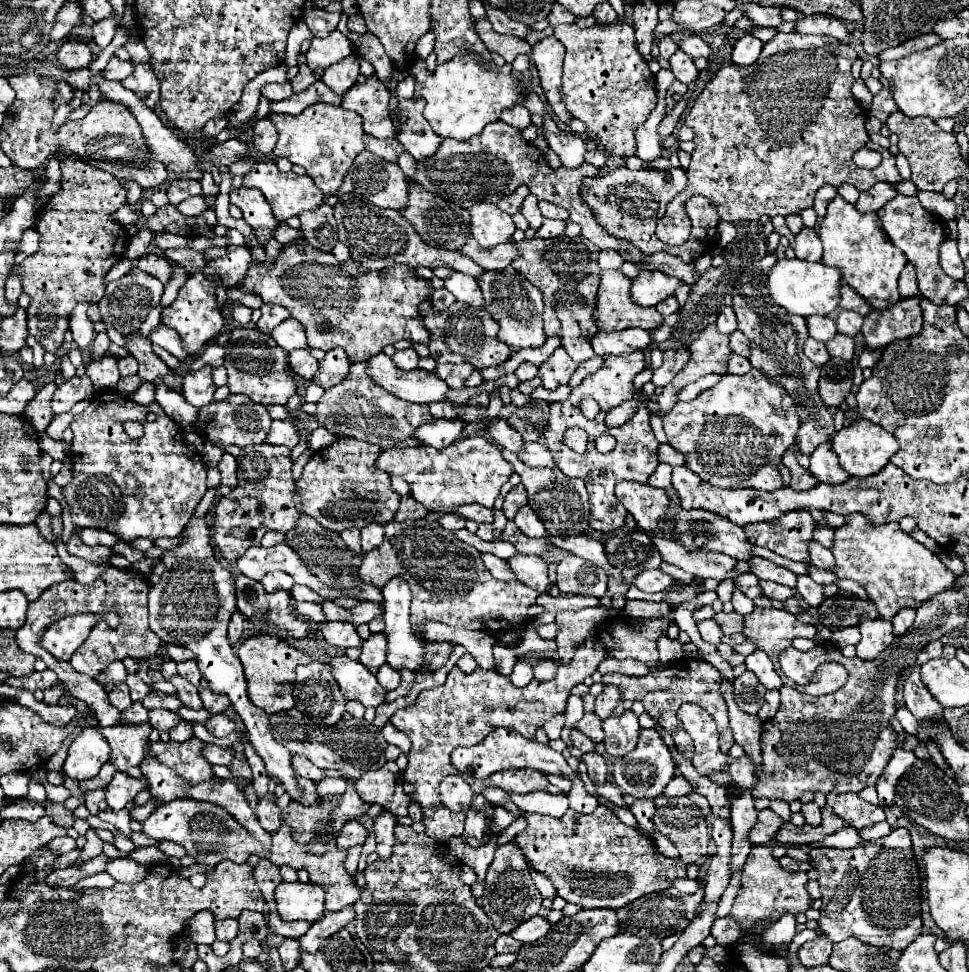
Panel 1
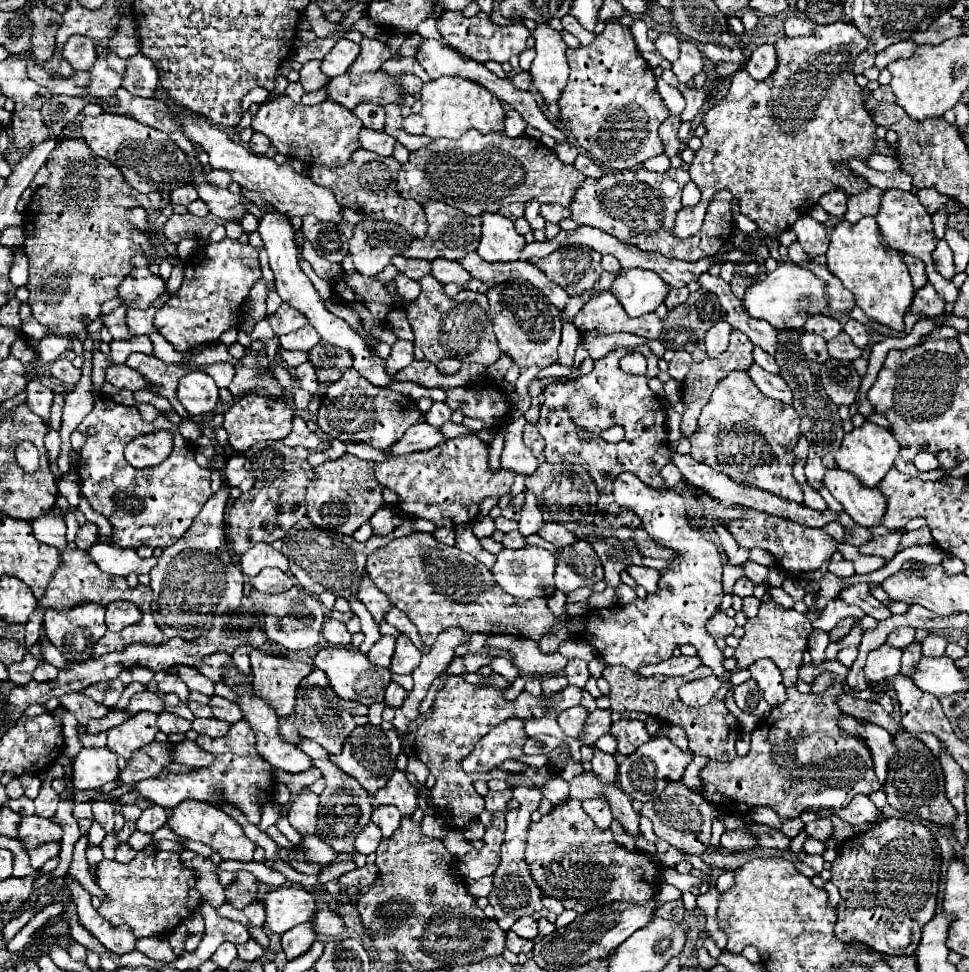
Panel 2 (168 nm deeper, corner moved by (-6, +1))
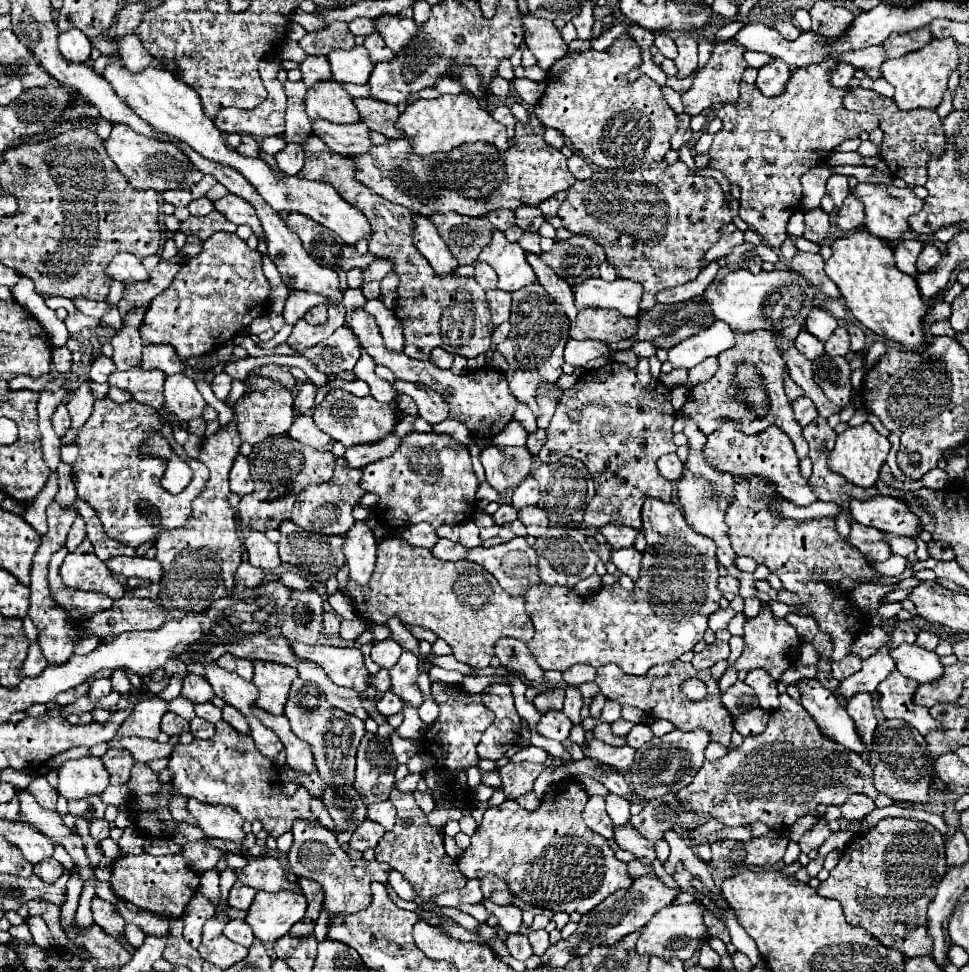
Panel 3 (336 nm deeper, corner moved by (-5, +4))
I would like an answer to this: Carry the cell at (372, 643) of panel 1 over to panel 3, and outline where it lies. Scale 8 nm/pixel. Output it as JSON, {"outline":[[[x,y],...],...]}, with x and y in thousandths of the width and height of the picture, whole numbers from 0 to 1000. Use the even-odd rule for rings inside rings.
{"outline":[[[399,656],[399,658],[393,658],[393,660],[387,660],[387,663],[385,663],[383,677],[385,677],[385,681],[391,683],[393,687],[399,687],[399,689],[401,689],[401,687],[406,687],[406,685],[410,683],[414,671],[416,671],[414,665],[412,665],[408,658]]]}

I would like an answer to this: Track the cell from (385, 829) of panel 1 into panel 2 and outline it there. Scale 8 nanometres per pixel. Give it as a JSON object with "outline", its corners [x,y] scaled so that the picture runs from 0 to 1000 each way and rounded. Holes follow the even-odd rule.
{"outline":[[[392,828],[384,836],[384,847],[394,853],[394,863],[405,861],[405,857],[413,849],[413,843],[415,843],[415,838],[411,836],[411,832],[407,832],[407,828]]]}

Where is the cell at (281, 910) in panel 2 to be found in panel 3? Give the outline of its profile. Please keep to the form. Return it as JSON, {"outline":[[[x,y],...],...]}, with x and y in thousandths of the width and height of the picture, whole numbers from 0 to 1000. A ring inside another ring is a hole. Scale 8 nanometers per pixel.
{"outline":[[[298,916],[286,920],[265,918],[259,934],[255,936],[253,949],[261,955],[265,967],[284,969],[315,942],[315,936],[317,926],[313,920]]]}

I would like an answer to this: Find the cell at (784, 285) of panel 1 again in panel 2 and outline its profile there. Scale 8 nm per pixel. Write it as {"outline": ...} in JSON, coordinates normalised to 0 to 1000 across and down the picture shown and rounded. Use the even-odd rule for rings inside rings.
{"outline":[[[817,269],[805,271],[799,279],[791,281],[791,287],[778,291],[768,306],[770,320],[780,328],[791,328],[801,338],[830,338],[830,332],[836,324],[850,322],[852,312],[852,291],[846,285],[840,285],[836,277],[828,277]]]}

